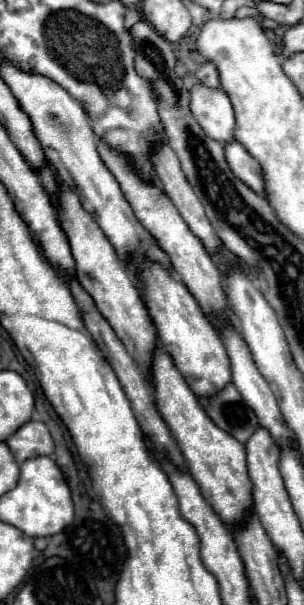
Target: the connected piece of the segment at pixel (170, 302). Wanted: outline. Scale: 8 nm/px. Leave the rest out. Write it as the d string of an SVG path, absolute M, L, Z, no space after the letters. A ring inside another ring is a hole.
M141 263L139 275L145 285L143 297L147 299L149 315L159 329L159 343L173 357L175 367L185 377L191 391L201 399L213 397L215 393L219 393L219 389L223 389L223 385L231 381L229 357L217 329L209 323L195 297L175 275L155 263Z

